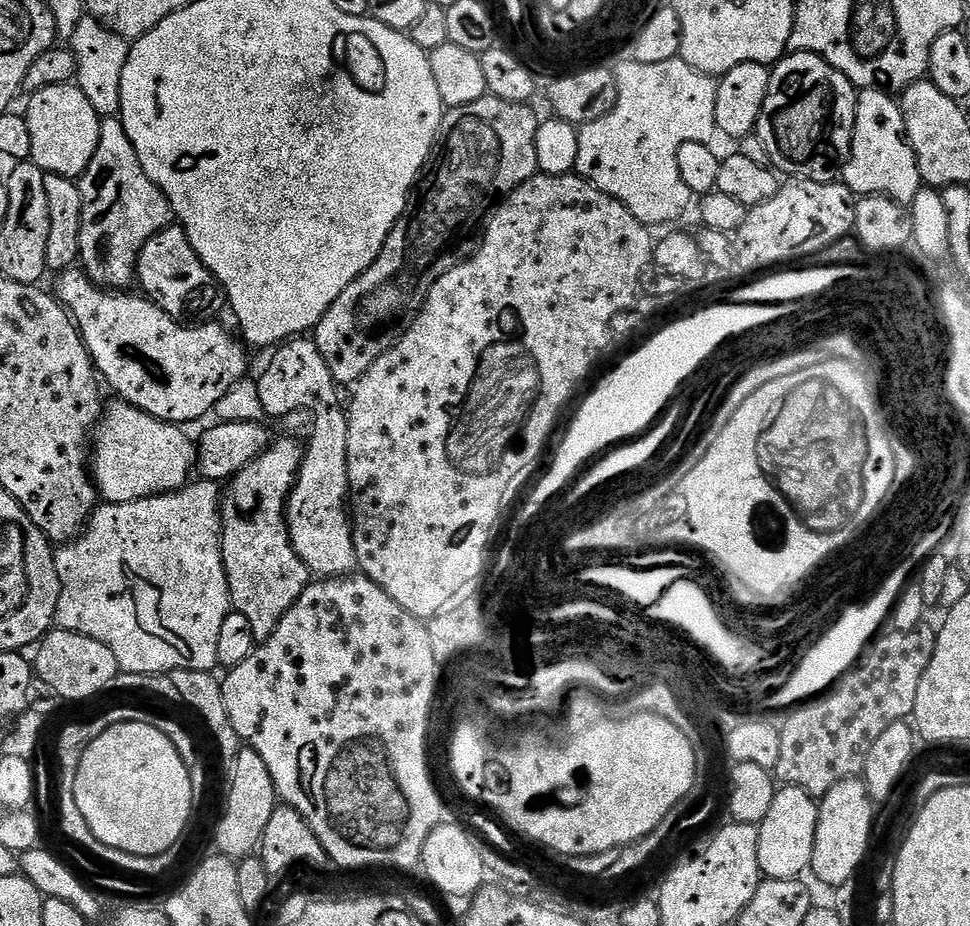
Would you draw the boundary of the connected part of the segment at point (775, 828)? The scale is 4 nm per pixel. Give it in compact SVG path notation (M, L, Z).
M780 786L776 789L774 802L770 802L770 811L760 823L758 834L758 862L761 873L767 879L803 877L812 867L814 838L818 830L820 805L817 797L806 794L801 788Z

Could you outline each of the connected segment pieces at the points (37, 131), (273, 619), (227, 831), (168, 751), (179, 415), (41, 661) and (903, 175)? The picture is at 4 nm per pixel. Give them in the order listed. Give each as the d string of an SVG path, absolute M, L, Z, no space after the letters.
M75 83L46 86L46 90L31 93L26 111L26 119L30 126L31 163L49 176L71 176L79 178L90 166L90 158L94 158L94 150L98 150L98 134L102 117L90 106L89 99Z
M273 439L267 450L233 476L220 505L222 562L230 586L233 609L250 621L257 642L278 630L286 610L302 598L310 583L308 567L300 561L288 533L288 496L304 461L302 444Z
M244 746L230 762L232 777L228 780L228 797L224 800L224 813L219 813L221 821L220 846L225 852L231 852L236 860L248 858L260 847L262 834L266 834L266 825L270 823L270 814L278 806L278 797L274 778L266 770L266 762L258 750Z
M134 721L113 724L90 742L86 754L82 754L82 766L78 766L74 794L78 810L82 810L82 818L86 818L86 826L90 826L94 838L103 844L115 842L116 849L129 850L164 848L171 853L192 816L194 803L188 767L182 762L178 750L174 750L174 742L170 742L162 730Z
M79 267L67 268L55 277L54 295L75 322L96 371L103 383L116 391L115 395L127 404L167 424L188 426L191 420L200 420L215 409L216 403L235 386L245 379L248 372L248 352L239 339L236 340L220 325L220 322L200 322L189 326L177 317L166 314L153 300L143 295L128 296L124 290L100 288Z
M53 630L40 641L35 652L35 675L44 684L51 682L65 696L86 696L118 675L114 654L110 654L102 642L94 642L94 638L86 638L82 634Z
M862 88L856 93L852 149L842 183L857 197L889 196L905 206L912 206L922 189L918 162L908 141L902 110L881 88Z

